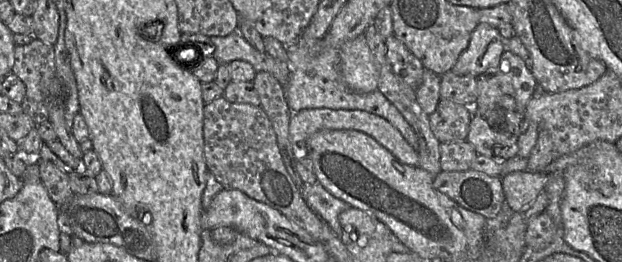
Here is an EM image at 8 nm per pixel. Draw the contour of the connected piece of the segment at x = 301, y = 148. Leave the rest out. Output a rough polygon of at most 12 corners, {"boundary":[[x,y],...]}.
{"boundary":[[306,109],[291,113],[295,159],[308,157],[317,131],[356,130],[401,163],[419,156],[387,120],[360,110]]}

